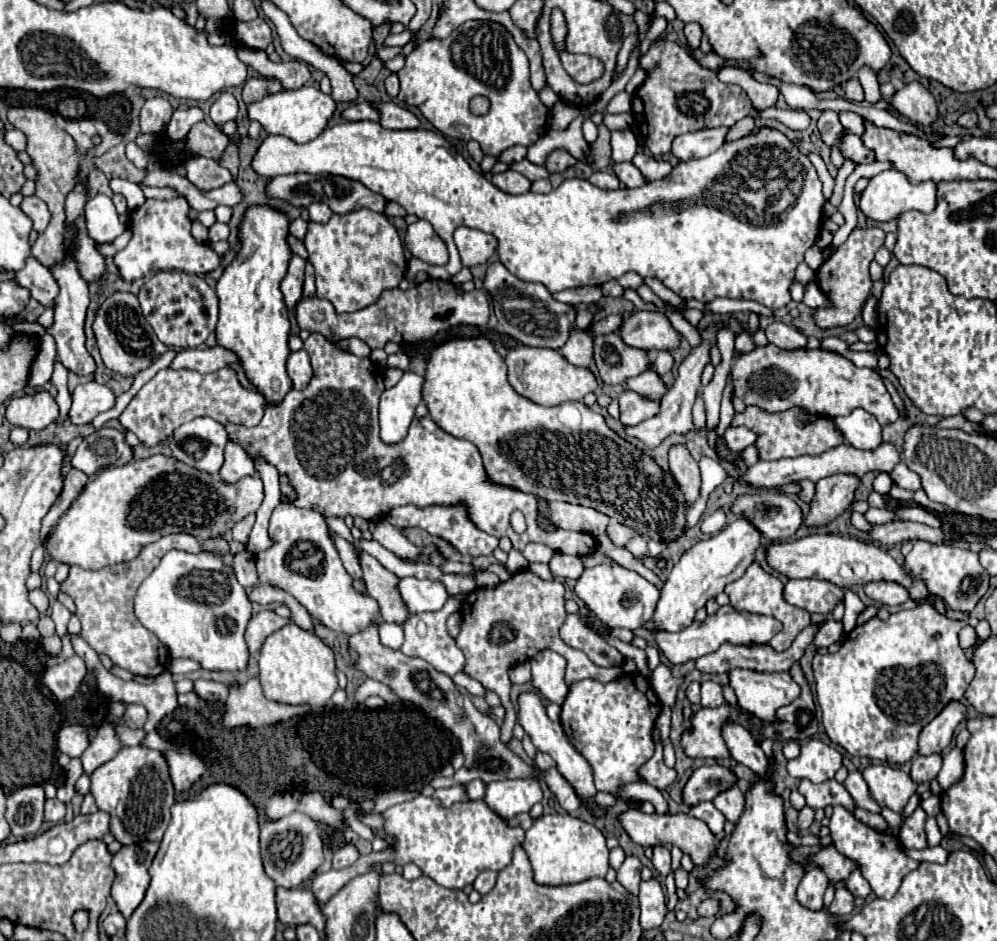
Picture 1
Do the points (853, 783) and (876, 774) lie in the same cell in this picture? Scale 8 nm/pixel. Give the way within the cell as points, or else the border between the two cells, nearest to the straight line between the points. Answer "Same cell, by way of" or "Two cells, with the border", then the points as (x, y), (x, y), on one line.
Two cells, with the border (862, 772), (863, 779), (865, 780), (865, 783), (867, 783), (868, 785), (871, 797), (882, 808)

